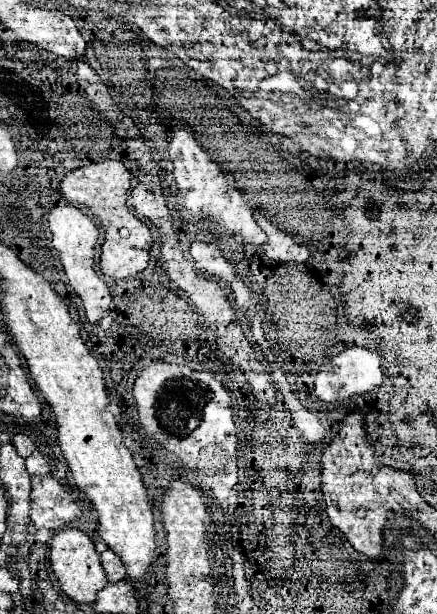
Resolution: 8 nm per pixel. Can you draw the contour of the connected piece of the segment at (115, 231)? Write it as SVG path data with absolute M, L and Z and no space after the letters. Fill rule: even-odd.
M104 160L98 164L70 170L60 184L60 194L66 202L88 206L90 212L100 220L104 230L100 270L110 278L130 278L142 272L150 260L148 254L152 246L150 228L130 212L130 204L124 204L126 200L130 200L132 190L130 178L132 174L126 170L122 162Z

